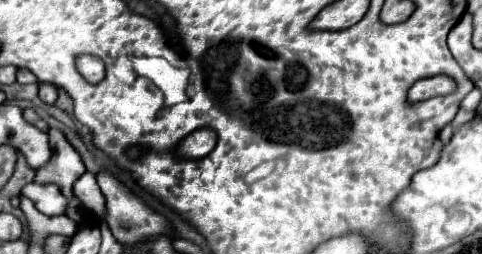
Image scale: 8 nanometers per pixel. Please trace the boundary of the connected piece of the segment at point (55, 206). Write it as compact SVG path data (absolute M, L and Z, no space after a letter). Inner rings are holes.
M35 183L27 184L22 188L21 194L32 200L37 209L46 215L62 215L66 211L66 203L62 203L64 195L52 183L40 187Z

